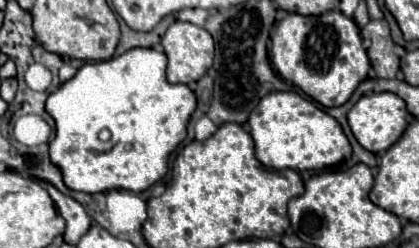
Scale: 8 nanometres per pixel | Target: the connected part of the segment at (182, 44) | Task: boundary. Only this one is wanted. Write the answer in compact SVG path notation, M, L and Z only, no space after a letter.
M175 21L167 29L161 43L169 59L169 83L187 85L199 81L213 65L213 37L203 27L185 21Z

